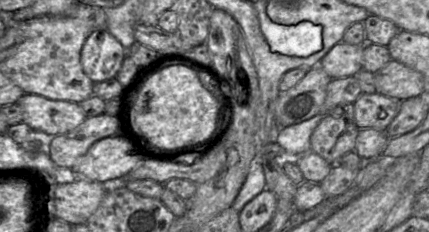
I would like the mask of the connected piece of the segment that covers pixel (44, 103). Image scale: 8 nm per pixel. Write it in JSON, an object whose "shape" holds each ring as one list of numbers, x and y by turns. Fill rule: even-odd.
{"shape":[[24,94,16,103,23,109,24,123,32,130,51,135,68,133,87,118,80,103,71,101]]}

